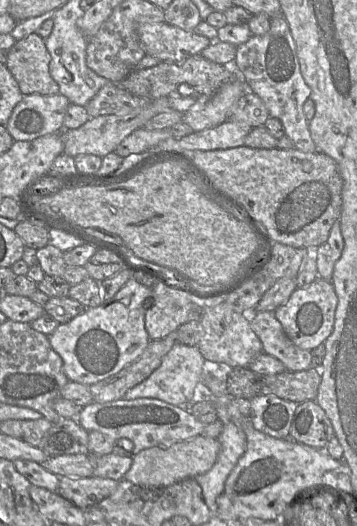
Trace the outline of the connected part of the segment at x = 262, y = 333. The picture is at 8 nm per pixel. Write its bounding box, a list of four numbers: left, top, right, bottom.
[248,311,312,371]

